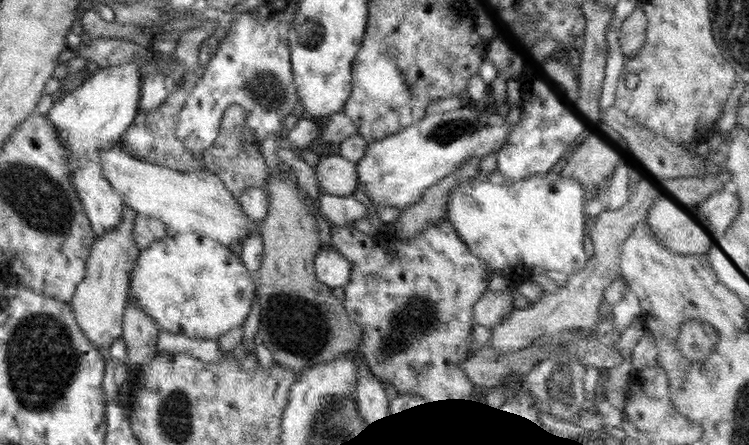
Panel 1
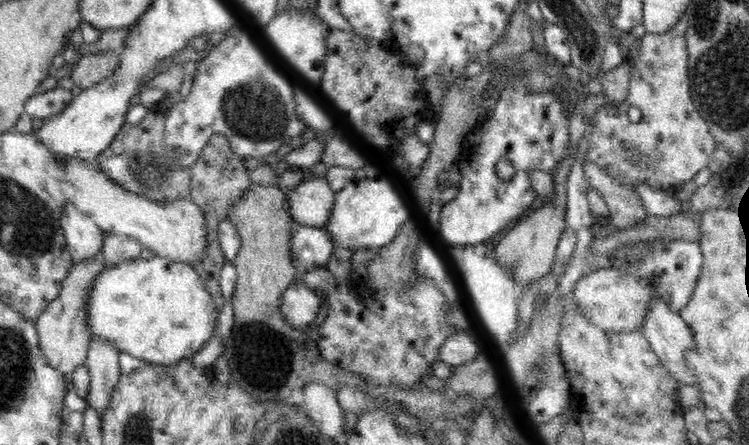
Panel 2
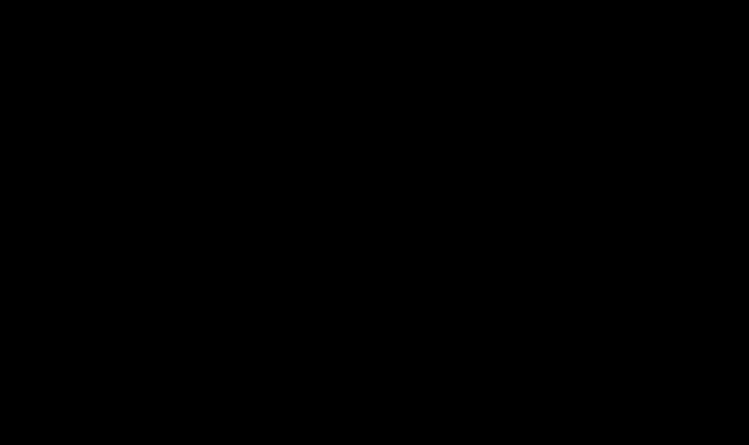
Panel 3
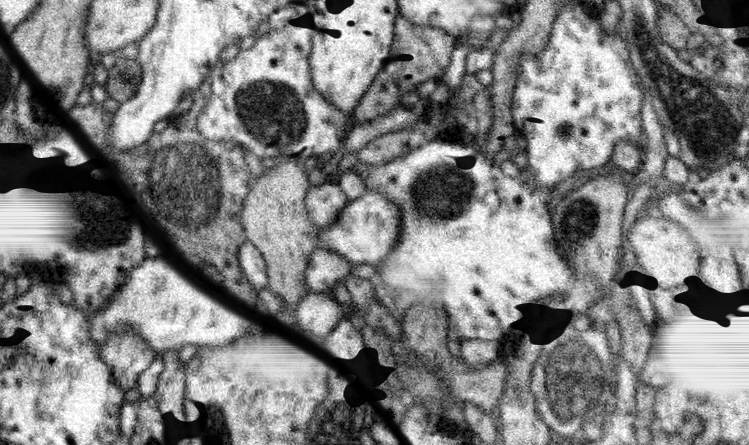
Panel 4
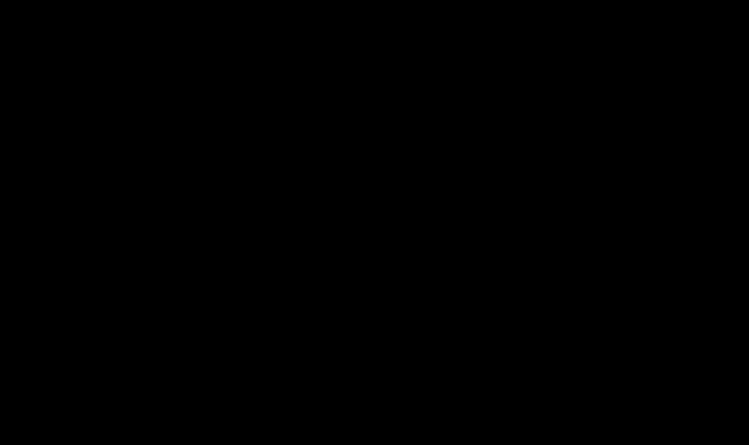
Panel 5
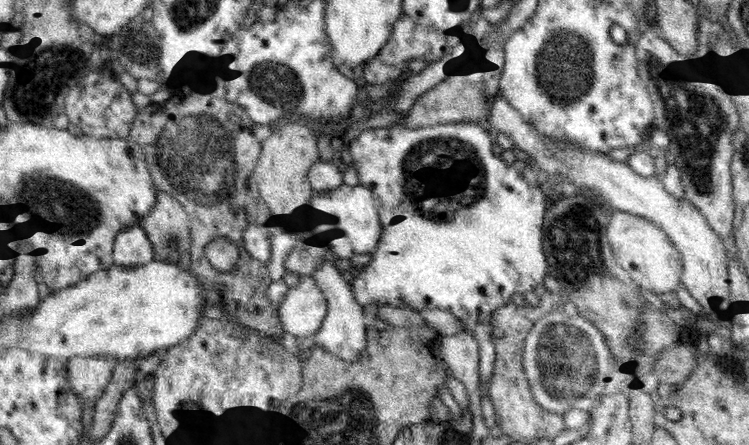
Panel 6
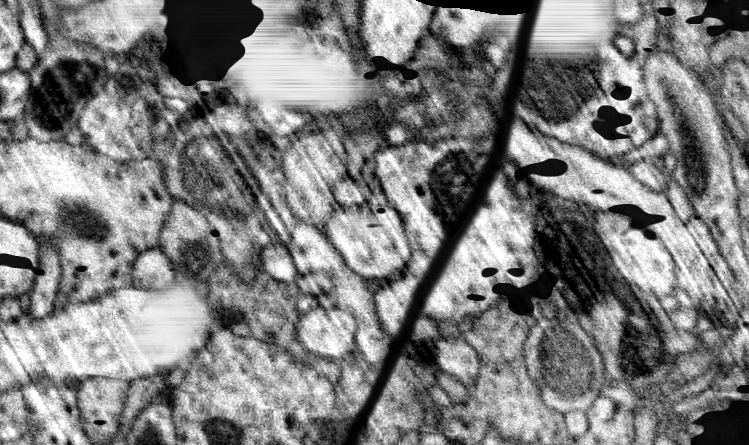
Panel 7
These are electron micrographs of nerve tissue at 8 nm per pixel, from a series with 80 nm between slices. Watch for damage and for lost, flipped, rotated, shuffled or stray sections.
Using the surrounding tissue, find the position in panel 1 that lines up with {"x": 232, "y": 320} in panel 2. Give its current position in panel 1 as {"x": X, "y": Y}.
{"x": 263, "y": 290}

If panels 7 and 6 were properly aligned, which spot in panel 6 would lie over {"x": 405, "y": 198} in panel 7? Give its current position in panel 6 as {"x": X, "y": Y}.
{"x": 374, "y": 179}

